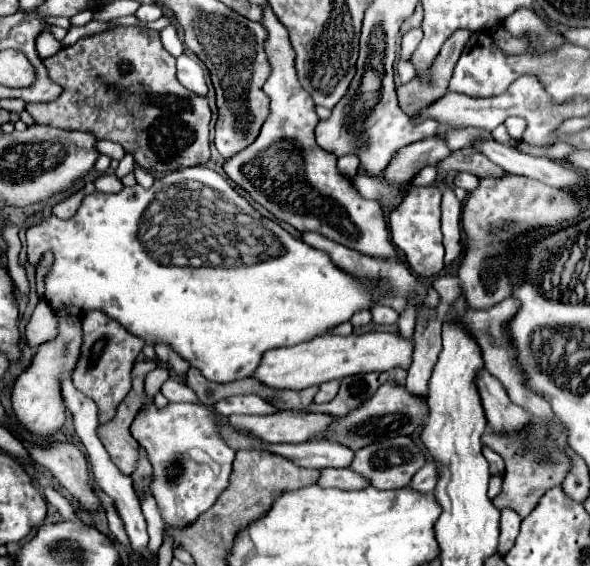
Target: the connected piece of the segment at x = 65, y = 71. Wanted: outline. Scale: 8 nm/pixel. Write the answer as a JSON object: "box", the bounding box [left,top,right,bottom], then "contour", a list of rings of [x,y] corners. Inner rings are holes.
{"box":[27,27,211,173],"contour":[[[117,27],[113,31],[107,33],[99,33],[99,35],[91,35],[91,37],[83,37],[79,39],[75,45],[71,47],[63,47],[59,53],[55,53],[53,57],[45,59],[45,67],[49,71],[49,77],[53,81],[57,81],[63,87],[63,93],[53,101],[53,103],[27,103],[27,113],[35,119],[35,123],[43,123],[43,125],[51,125],[51,127],[61,127],[61,129],[71,129],[71,131],[91,131],[97,139],[109,139],[115,143],[121,143],[125,151],[133,153],[135,163],[147,171],[157,171],[161,173],[161,155],[163,157],[171,157],[171,159],[163,159],[163,163],[169,161],[171,167],[193,167],[193,165],[205,165],[209,161],[209,121],[211,121],[211,109],[207,105],[207,97],[199,97],[189,93],[175,77],[175,57],[169,55],[165,51],[165,47],[161,45],[159,39],[159,31],[151,31],[145,27]],[[175,139],[185,141],[191,139],[189,143],[183,143],[181,149],[175,149]]]}

